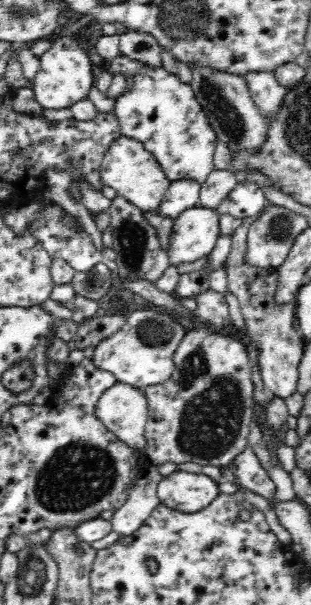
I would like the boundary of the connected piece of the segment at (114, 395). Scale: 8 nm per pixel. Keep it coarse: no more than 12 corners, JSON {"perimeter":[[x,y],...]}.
{"perimeter":[[118,382],[95,414],[122,443],[145,451],[142,389]]}

